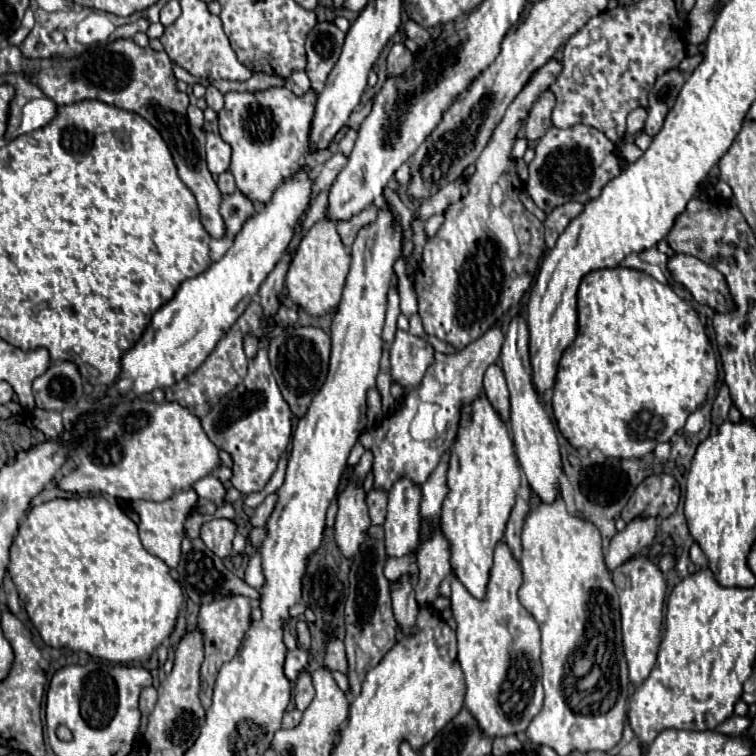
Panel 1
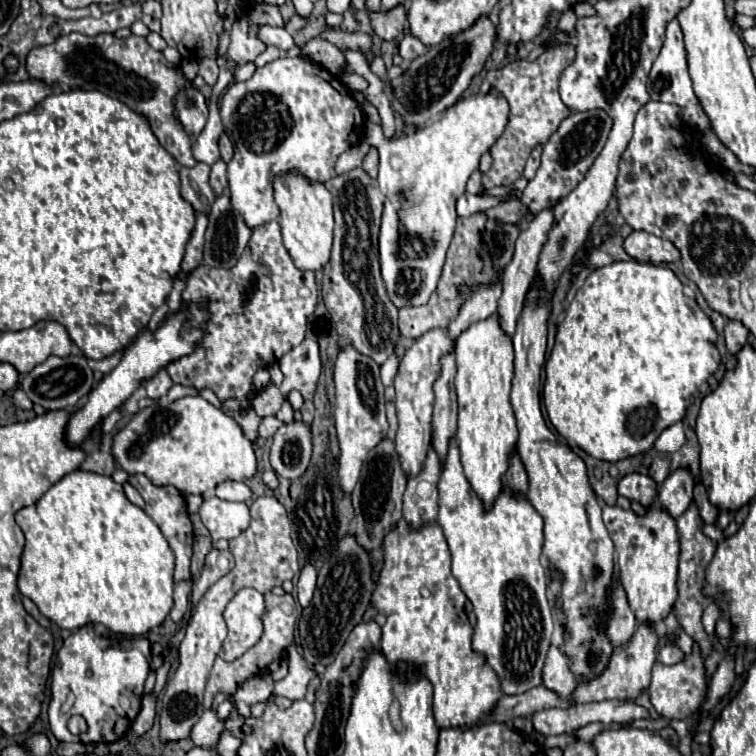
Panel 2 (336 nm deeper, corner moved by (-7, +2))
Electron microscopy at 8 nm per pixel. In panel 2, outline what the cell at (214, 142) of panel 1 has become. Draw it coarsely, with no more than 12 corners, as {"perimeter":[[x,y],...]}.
{"perimeter":[[210,98],[210,116],[192,146],[198,162],[220,160],[218,138],[224,132],[218,100]]}

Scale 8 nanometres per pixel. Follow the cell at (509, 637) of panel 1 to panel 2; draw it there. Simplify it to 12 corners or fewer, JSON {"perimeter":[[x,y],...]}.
{"perimeter":[[450,438],[438,524],[504,694],[542,684],[554,630],[540,514],[486,512]]}

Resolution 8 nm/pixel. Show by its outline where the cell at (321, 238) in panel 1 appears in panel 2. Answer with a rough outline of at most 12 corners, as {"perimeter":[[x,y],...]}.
{"perimeter":[[290,170],[274,178],[284,246],[300,270],[332,250],[332,194]]}

